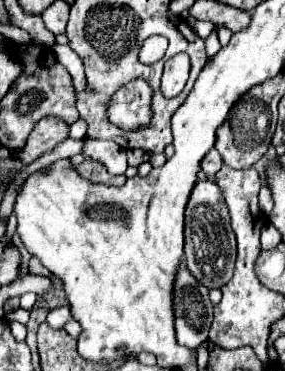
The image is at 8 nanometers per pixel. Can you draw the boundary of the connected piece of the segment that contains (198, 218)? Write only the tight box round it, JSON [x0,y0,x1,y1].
[184,179,236,289]

